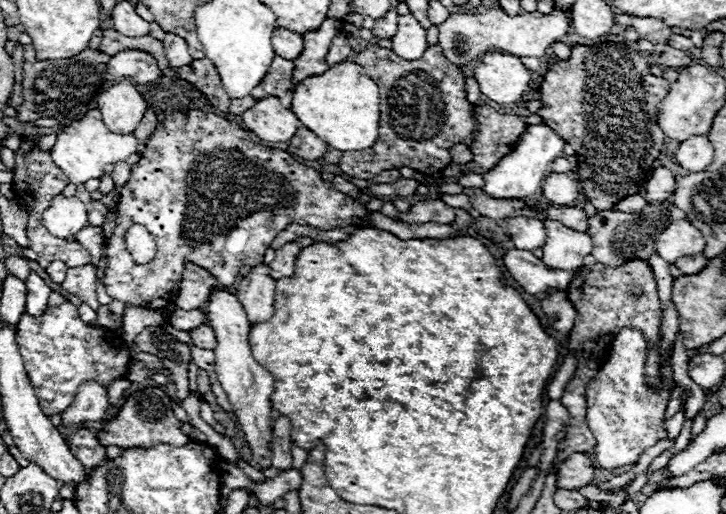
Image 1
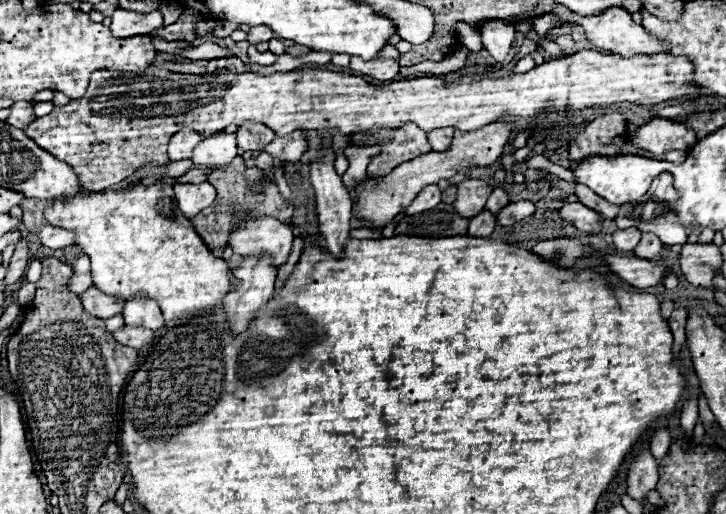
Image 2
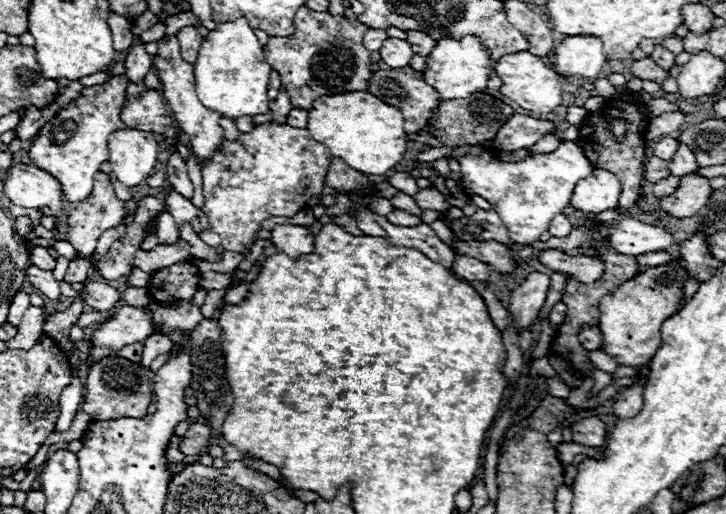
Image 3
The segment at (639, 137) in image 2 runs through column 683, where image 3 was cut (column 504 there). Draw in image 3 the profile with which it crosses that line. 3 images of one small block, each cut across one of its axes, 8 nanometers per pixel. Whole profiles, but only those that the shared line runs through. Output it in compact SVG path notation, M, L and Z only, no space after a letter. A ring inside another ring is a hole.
M514 114L498 130L498 136L494 136L492 142L494 142L494 148L512 152L512 150L534 146L540 138L544 138L552 130L554 130L552 122L536 120L536 118L524 116L524 114Z

